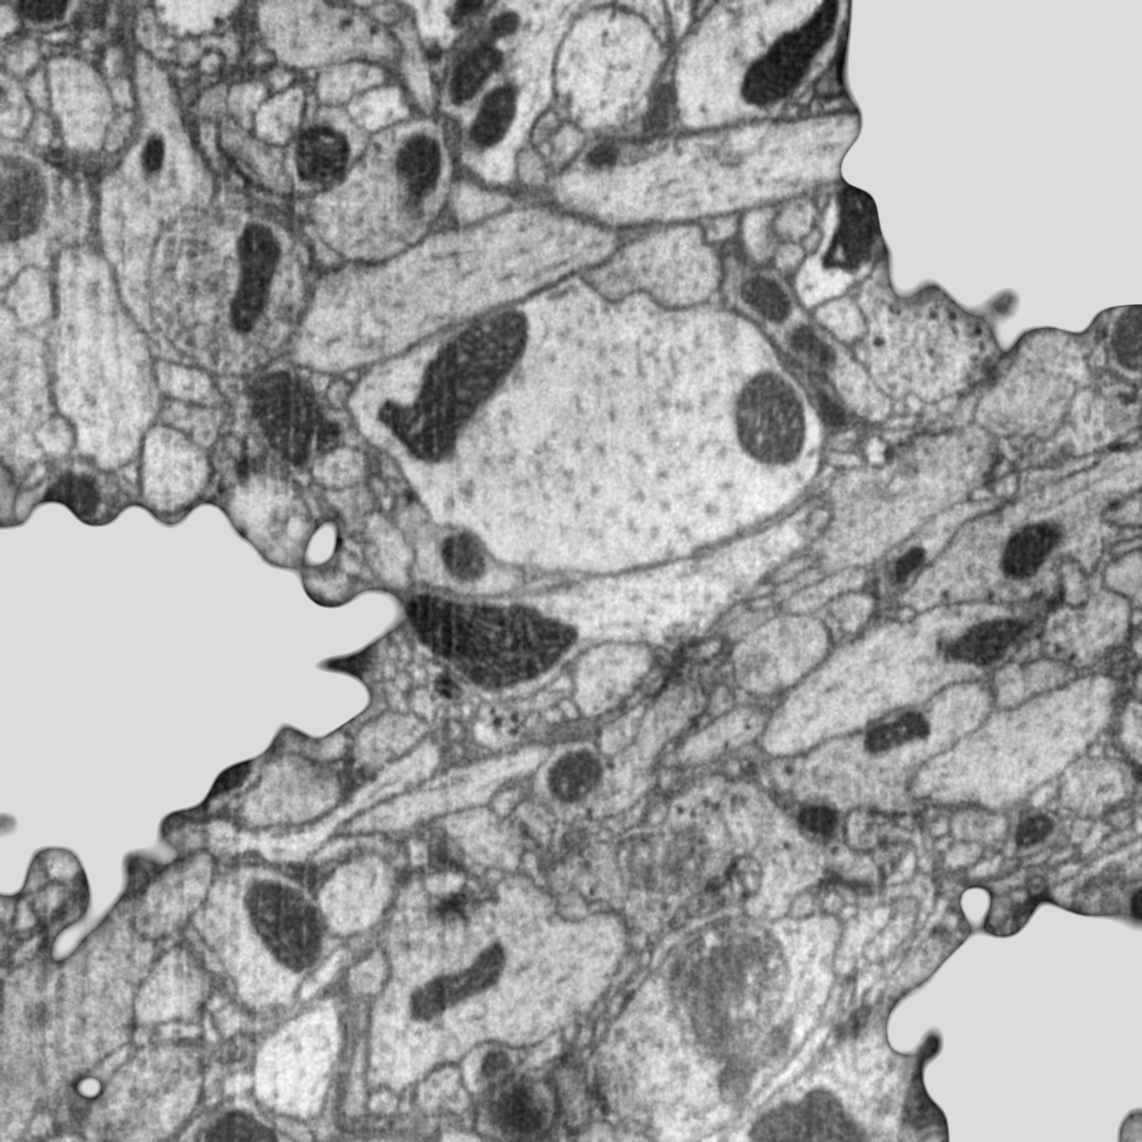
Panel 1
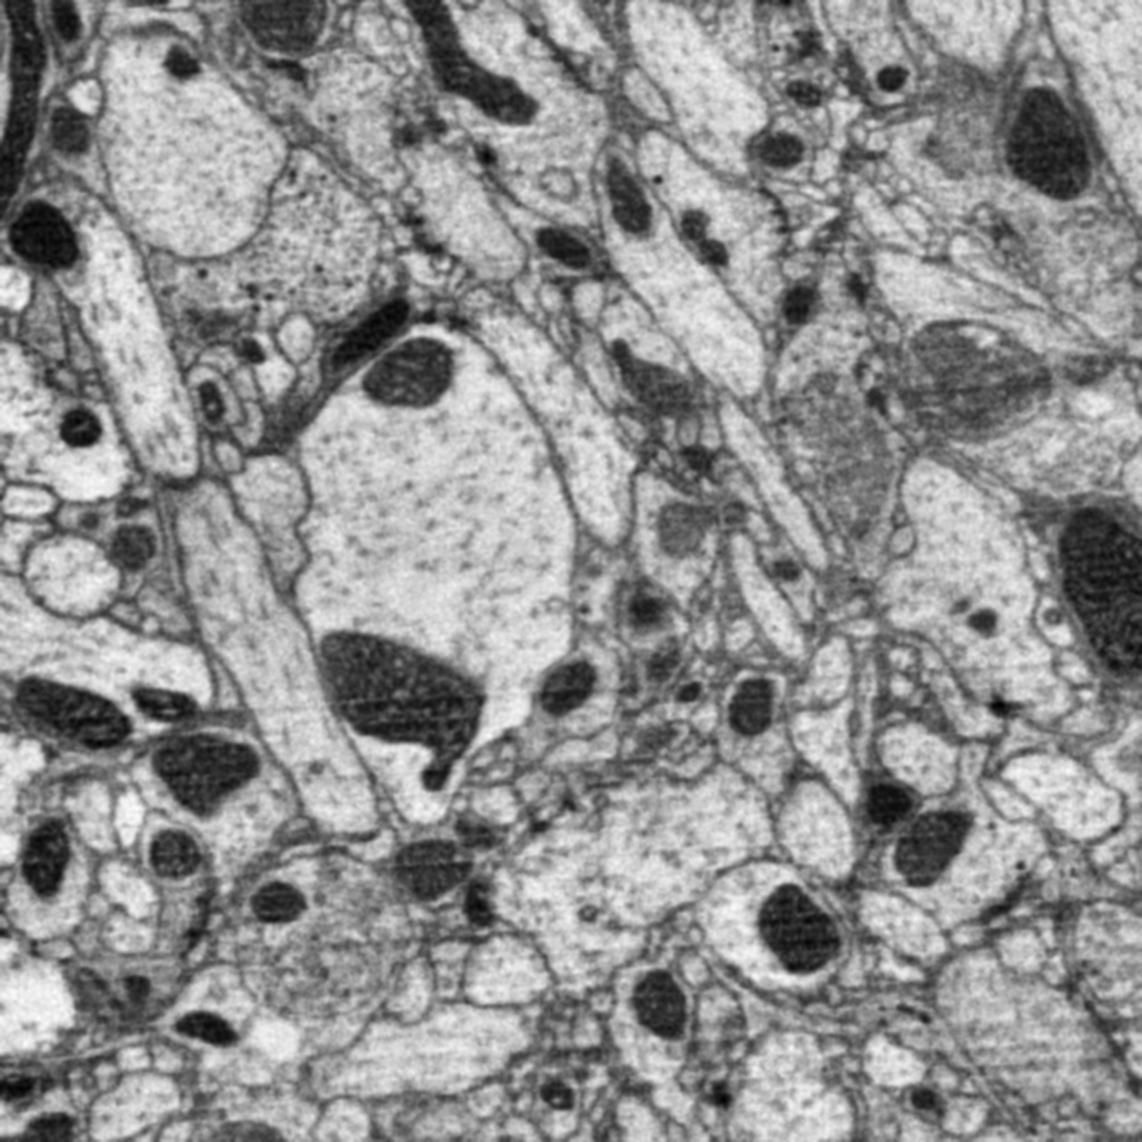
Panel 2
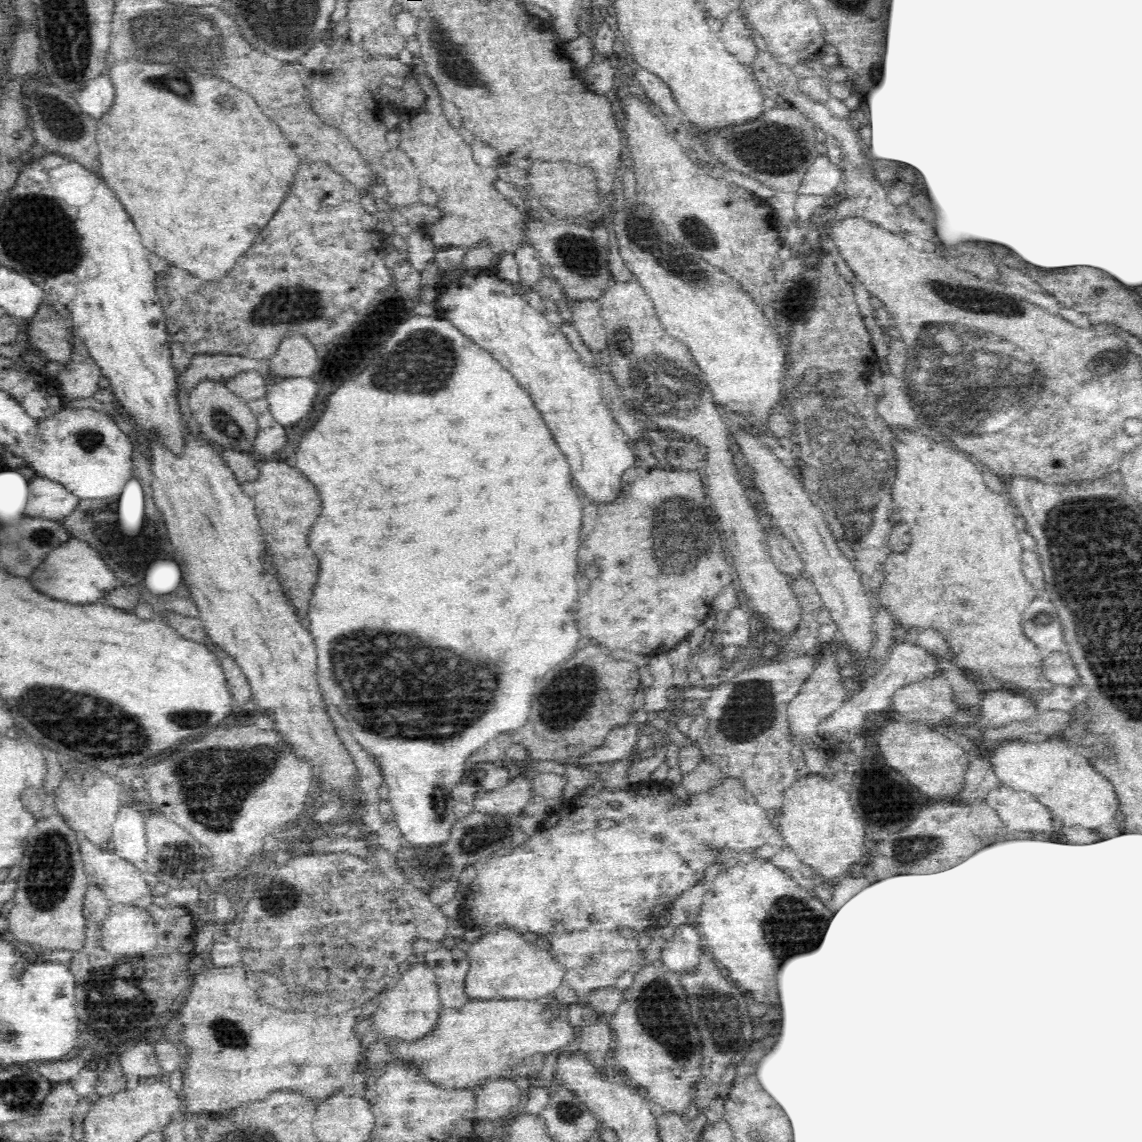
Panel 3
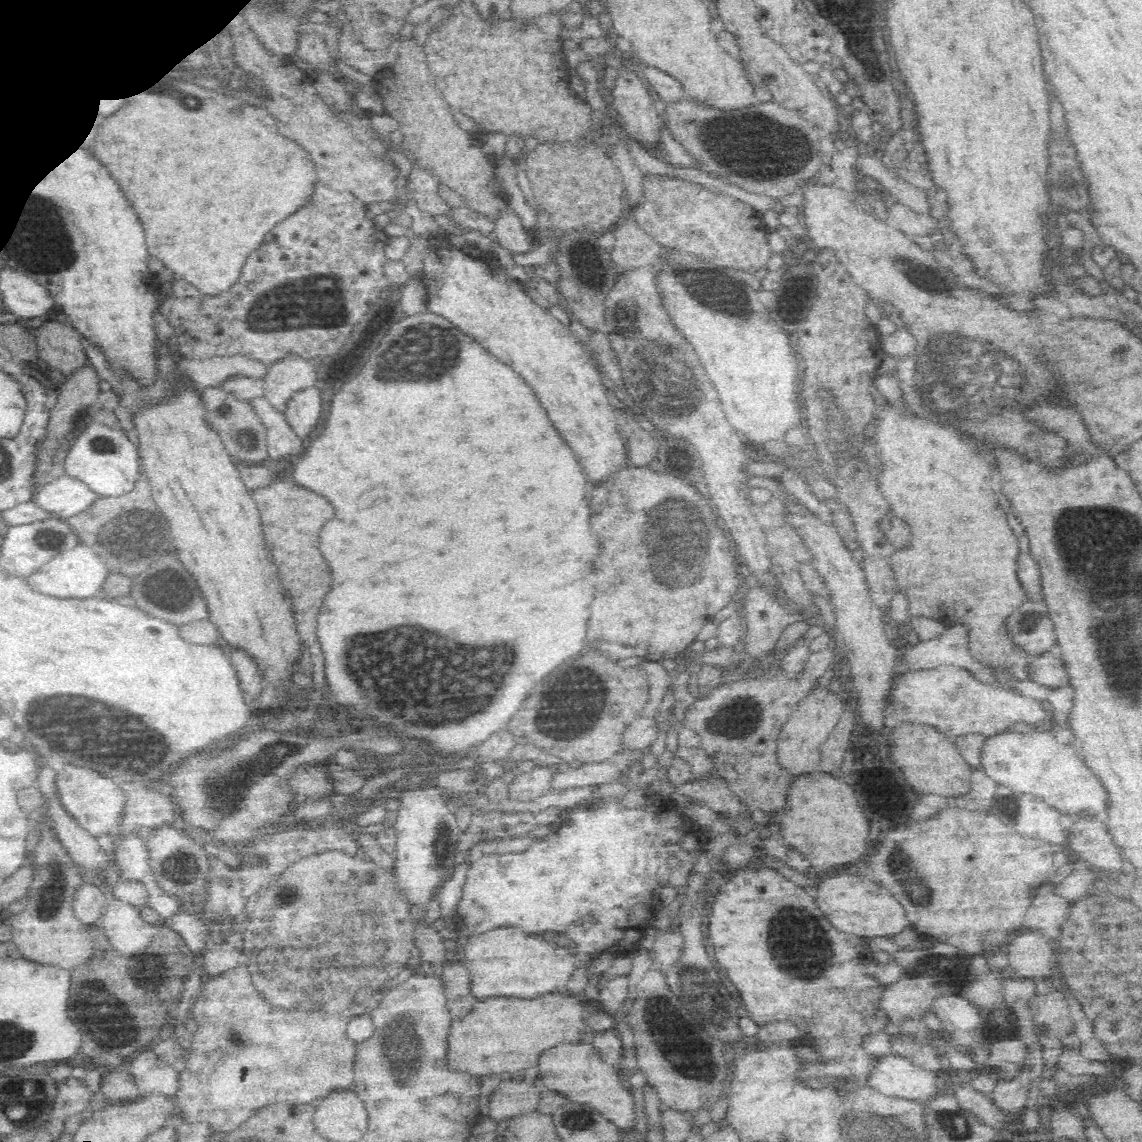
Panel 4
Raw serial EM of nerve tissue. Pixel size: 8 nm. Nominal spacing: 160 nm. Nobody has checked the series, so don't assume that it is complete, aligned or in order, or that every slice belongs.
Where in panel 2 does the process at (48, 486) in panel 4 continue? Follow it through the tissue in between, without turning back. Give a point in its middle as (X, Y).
(30, 502)

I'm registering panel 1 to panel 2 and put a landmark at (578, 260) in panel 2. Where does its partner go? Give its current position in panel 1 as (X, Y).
(881, 602)

